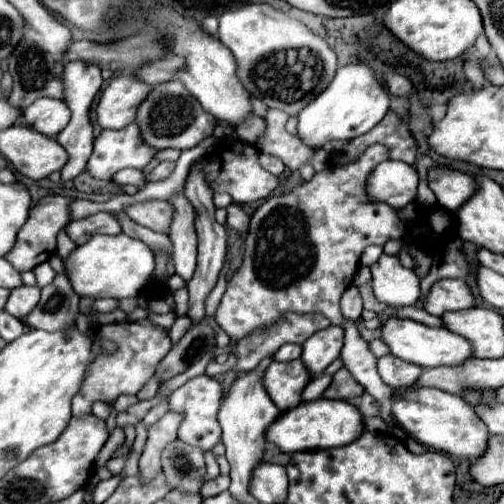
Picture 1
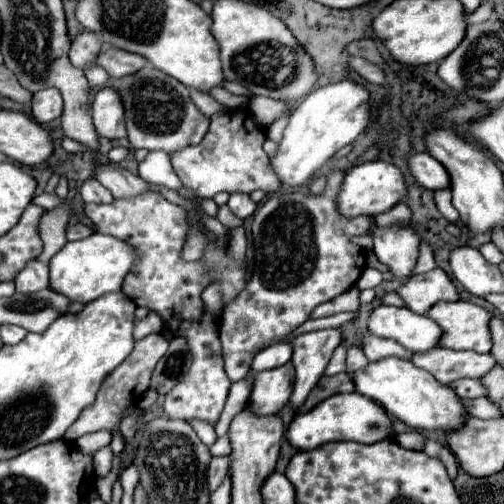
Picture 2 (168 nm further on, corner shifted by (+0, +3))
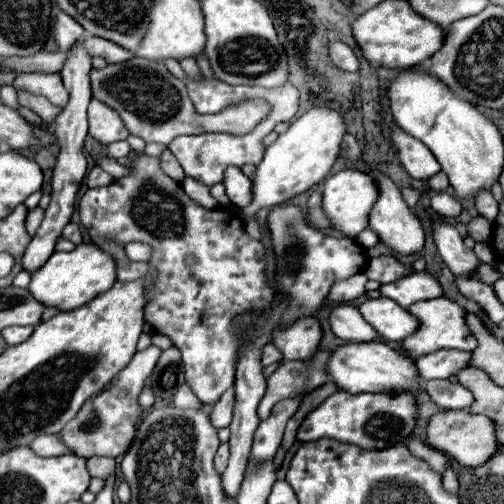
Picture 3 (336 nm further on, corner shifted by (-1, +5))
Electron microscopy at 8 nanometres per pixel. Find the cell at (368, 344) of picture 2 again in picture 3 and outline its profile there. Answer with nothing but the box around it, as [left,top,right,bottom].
[330,304,380,342]

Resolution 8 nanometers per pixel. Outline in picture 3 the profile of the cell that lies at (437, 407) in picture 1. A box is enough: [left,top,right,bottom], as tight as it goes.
[326,342,418,394]

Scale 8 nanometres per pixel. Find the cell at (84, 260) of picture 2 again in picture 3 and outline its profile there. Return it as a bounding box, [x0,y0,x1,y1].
[28,244,116,310]

